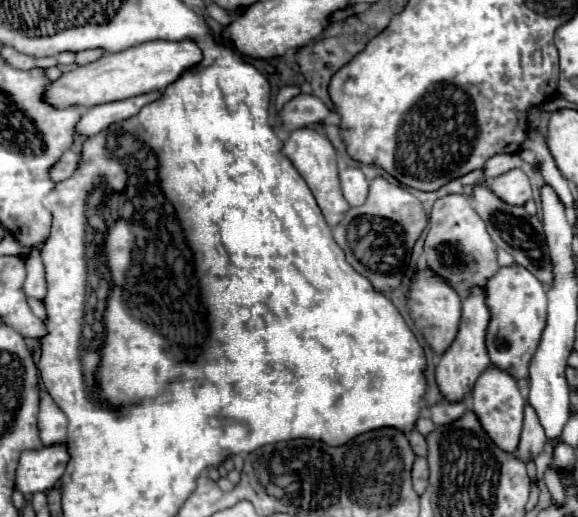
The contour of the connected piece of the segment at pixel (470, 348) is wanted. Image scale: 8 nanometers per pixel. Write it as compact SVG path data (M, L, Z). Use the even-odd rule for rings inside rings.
M476 288L472 294L462 302L462 320L460 320L460 330L452 346L442 354L438 366L436 366L436 384L440 388L440 394L448 402L460 402L464 396L474 388L478 376L490 368L490 358L486 354L484 346L484 336L488 328L488 308L484 306L484 290Z

